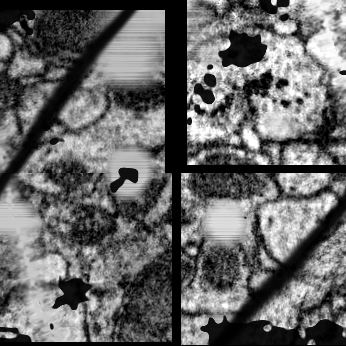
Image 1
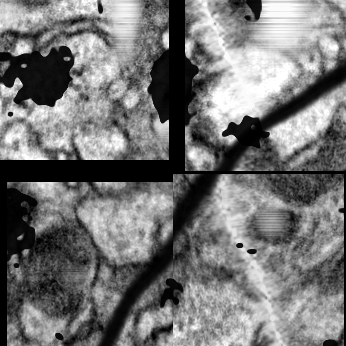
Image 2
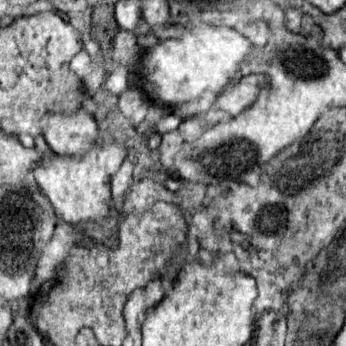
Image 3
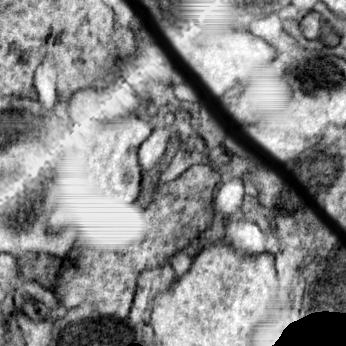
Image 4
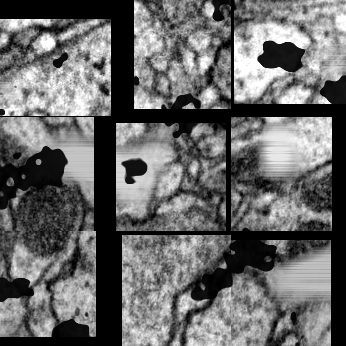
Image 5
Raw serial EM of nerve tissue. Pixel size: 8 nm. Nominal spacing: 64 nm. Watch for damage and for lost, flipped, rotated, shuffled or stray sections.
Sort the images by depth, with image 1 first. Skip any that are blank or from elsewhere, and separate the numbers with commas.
1, 4, 3, 2, 5

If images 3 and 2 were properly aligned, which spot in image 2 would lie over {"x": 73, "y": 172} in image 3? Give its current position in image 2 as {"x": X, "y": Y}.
{"x": 119, "y": 217}

